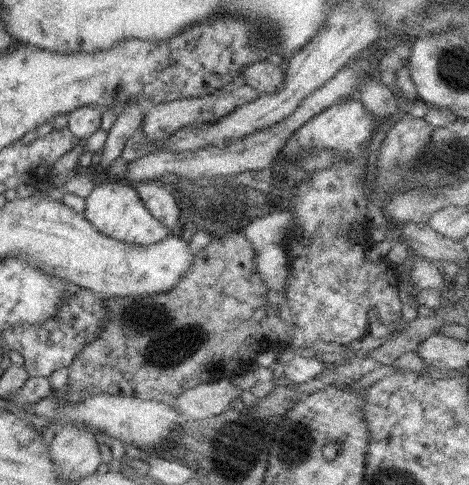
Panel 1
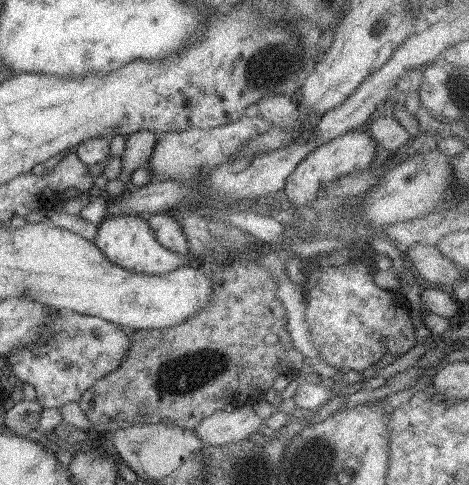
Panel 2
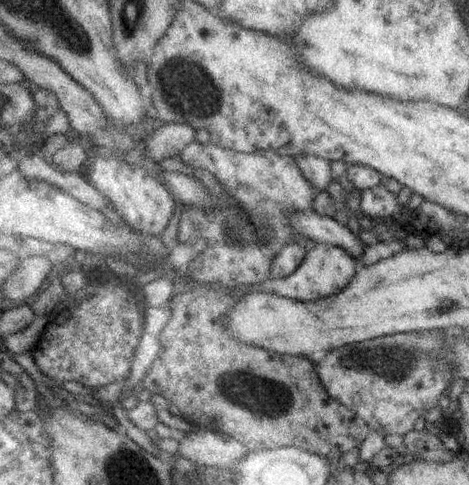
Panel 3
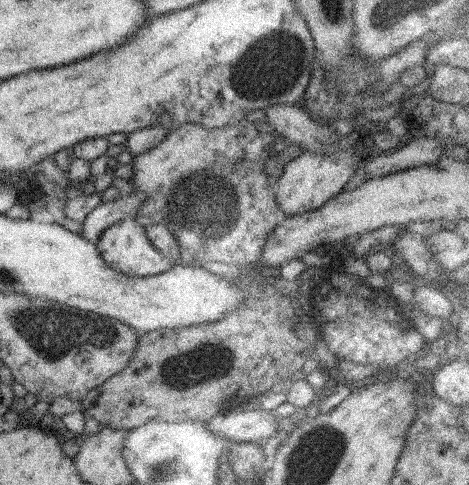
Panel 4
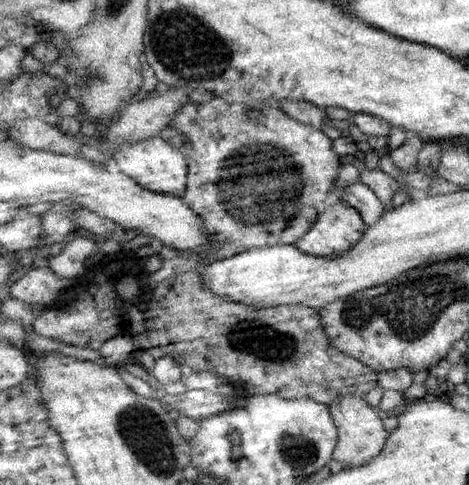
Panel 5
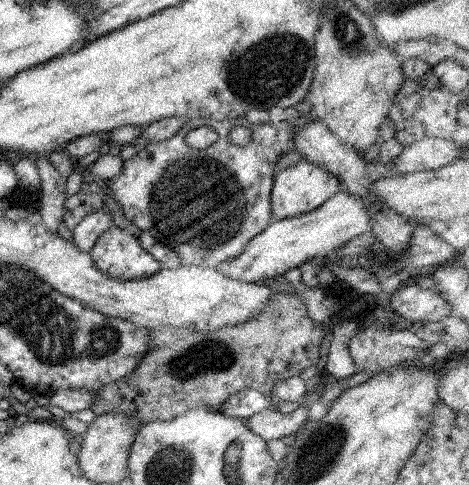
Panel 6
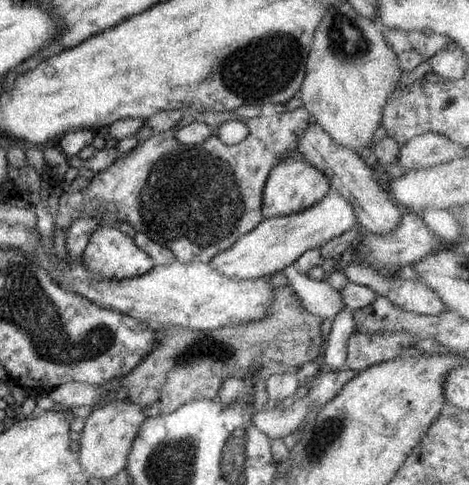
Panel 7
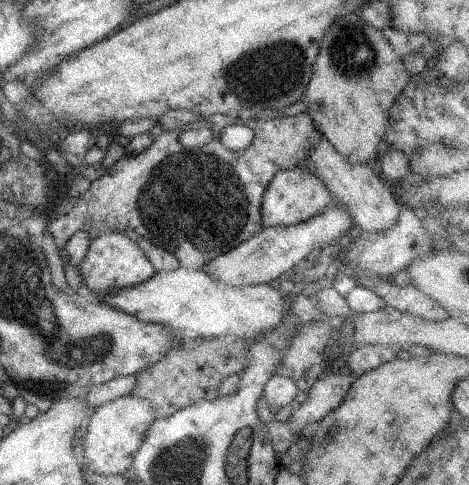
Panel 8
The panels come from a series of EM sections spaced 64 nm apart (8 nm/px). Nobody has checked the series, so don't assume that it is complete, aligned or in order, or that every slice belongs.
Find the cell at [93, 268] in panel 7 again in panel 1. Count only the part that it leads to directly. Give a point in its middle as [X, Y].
[114, 209]

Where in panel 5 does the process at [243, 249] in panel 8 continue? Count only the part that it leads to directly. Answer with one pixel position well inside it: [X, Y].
[2, 172]

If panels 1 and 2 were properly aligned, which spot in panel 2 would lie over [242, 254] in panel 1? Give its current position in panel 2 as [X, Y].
[254, 282]

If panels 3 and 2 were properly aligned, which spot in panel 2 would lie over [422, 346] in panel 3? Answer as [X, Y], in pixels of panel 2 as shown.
[28, 317]

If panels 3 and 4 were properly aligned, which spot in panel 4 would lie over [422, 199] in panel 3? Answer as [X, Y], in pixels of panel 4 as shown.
[32, 170]

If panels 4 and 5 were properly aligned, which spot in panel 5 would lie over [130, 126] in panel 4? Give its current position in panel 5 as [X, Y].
[328, 104]

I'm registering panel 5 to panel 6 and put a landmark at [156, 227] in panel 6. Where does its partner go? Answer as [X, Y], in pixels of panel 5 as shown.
[304, 205]

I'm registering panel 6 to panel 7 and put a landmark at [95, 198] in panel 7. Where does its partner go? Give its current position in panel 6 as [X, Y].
[99, 201]

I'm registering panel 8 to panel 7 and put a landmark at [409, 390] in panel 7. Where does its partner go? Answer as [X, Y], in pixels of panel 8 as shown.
[412, 396]

